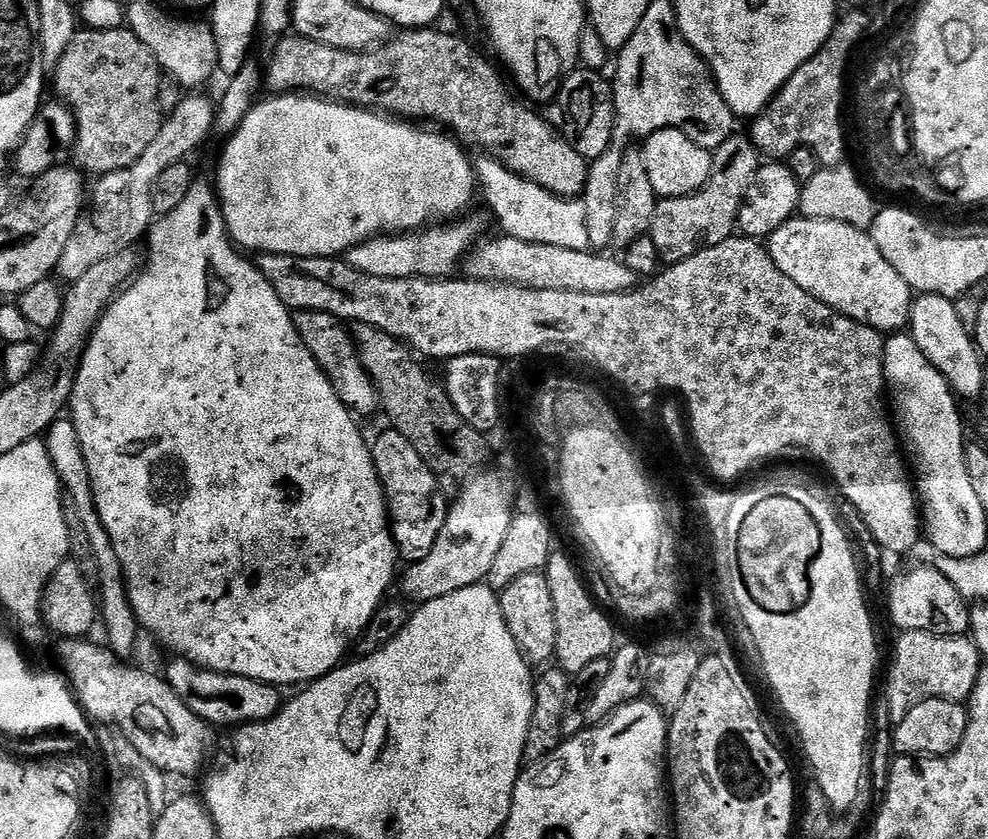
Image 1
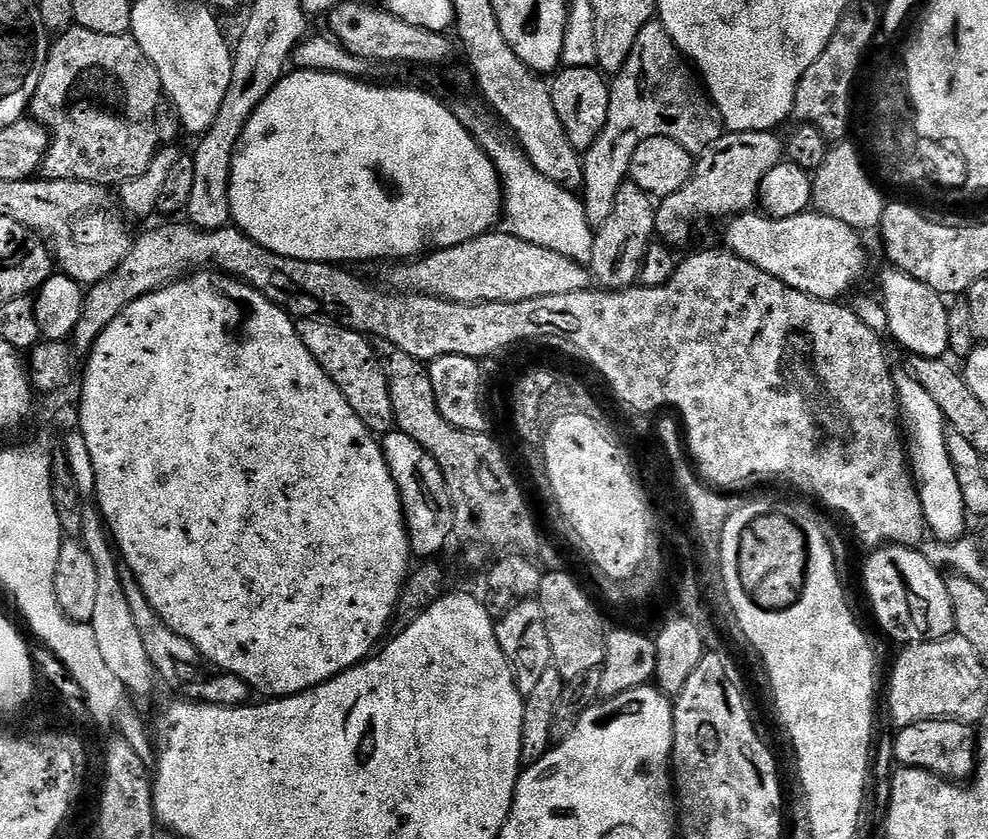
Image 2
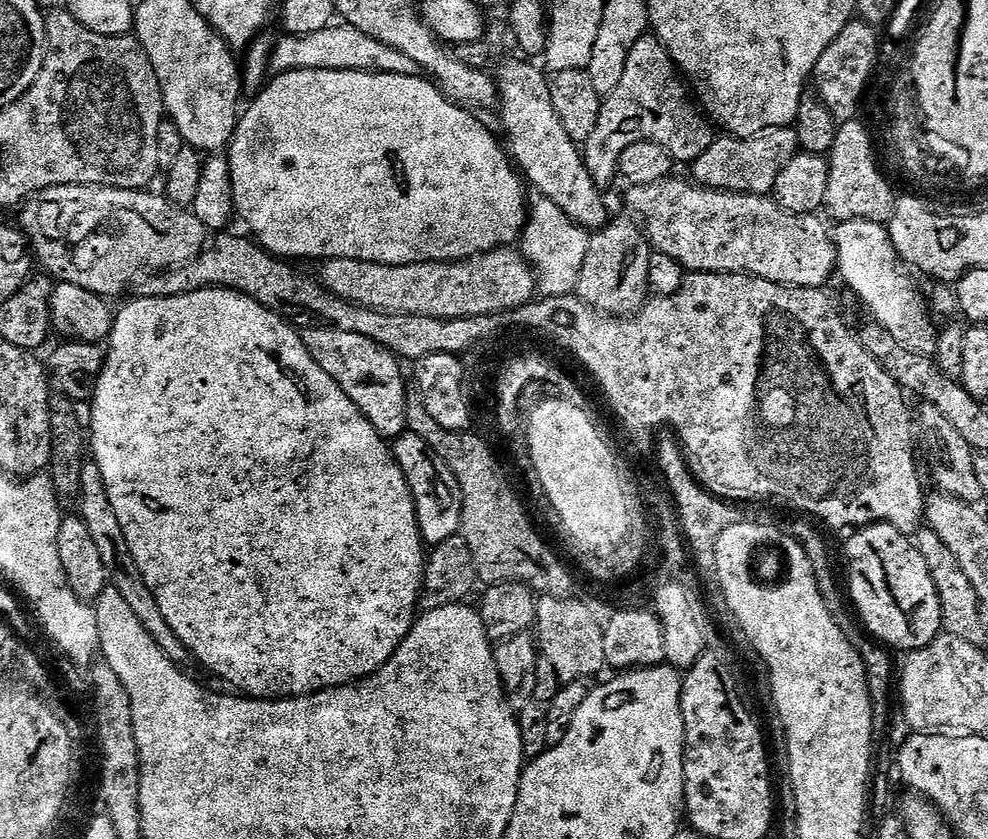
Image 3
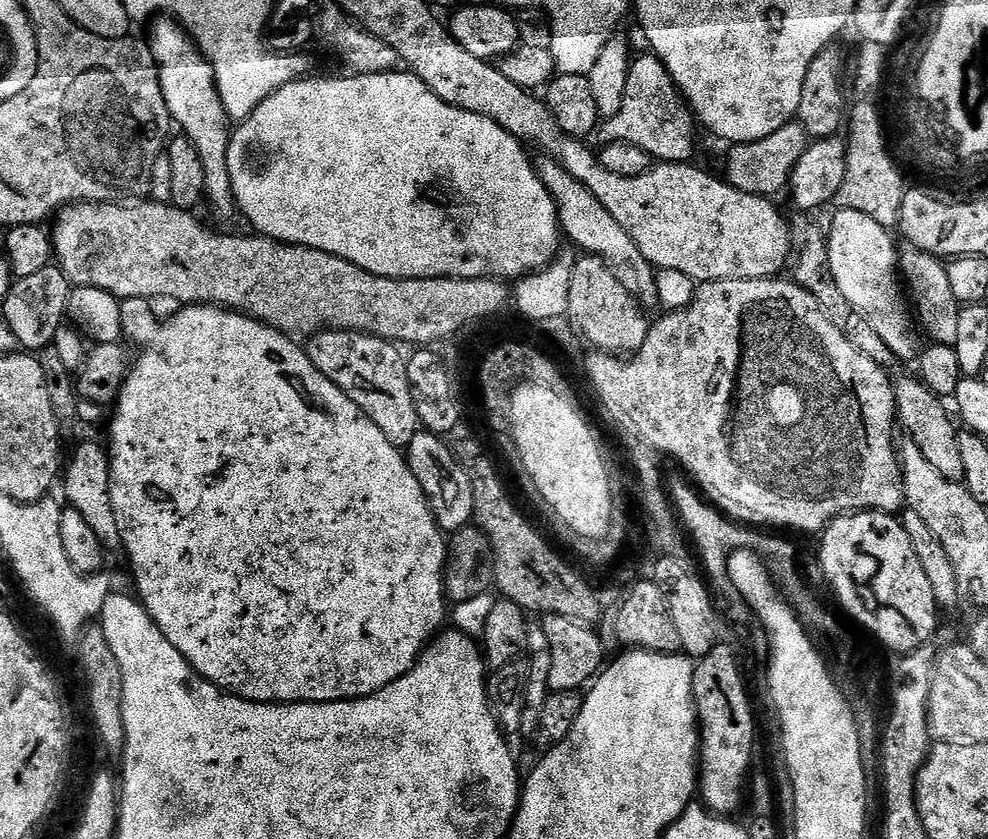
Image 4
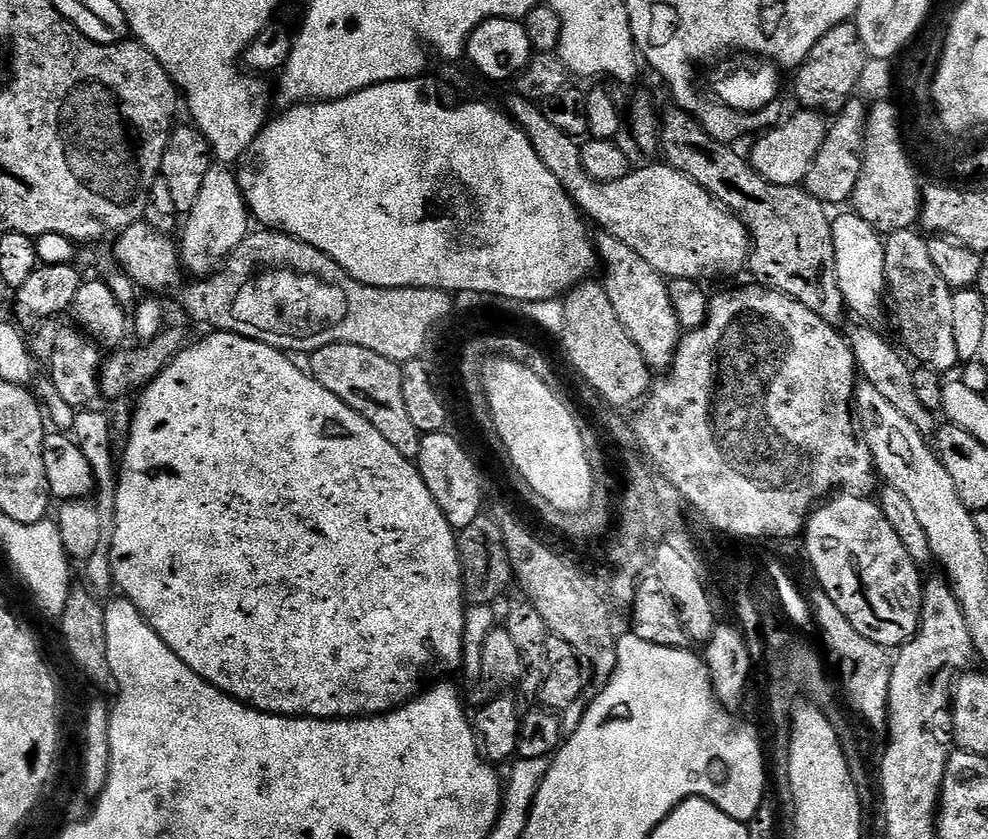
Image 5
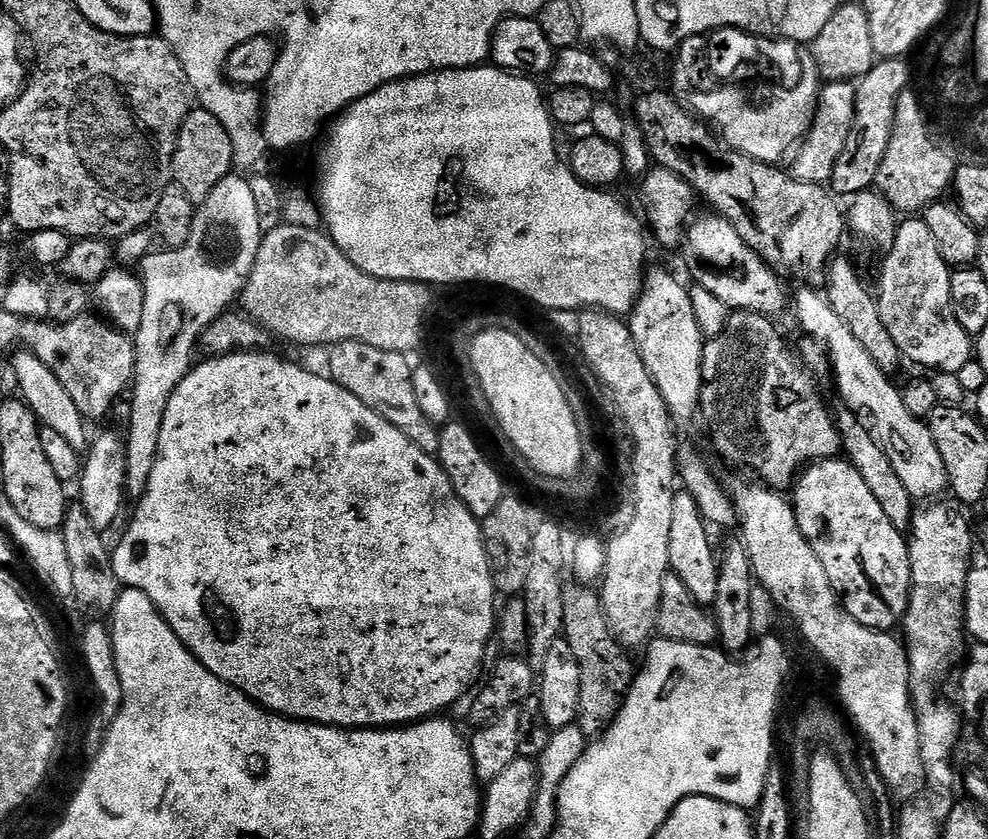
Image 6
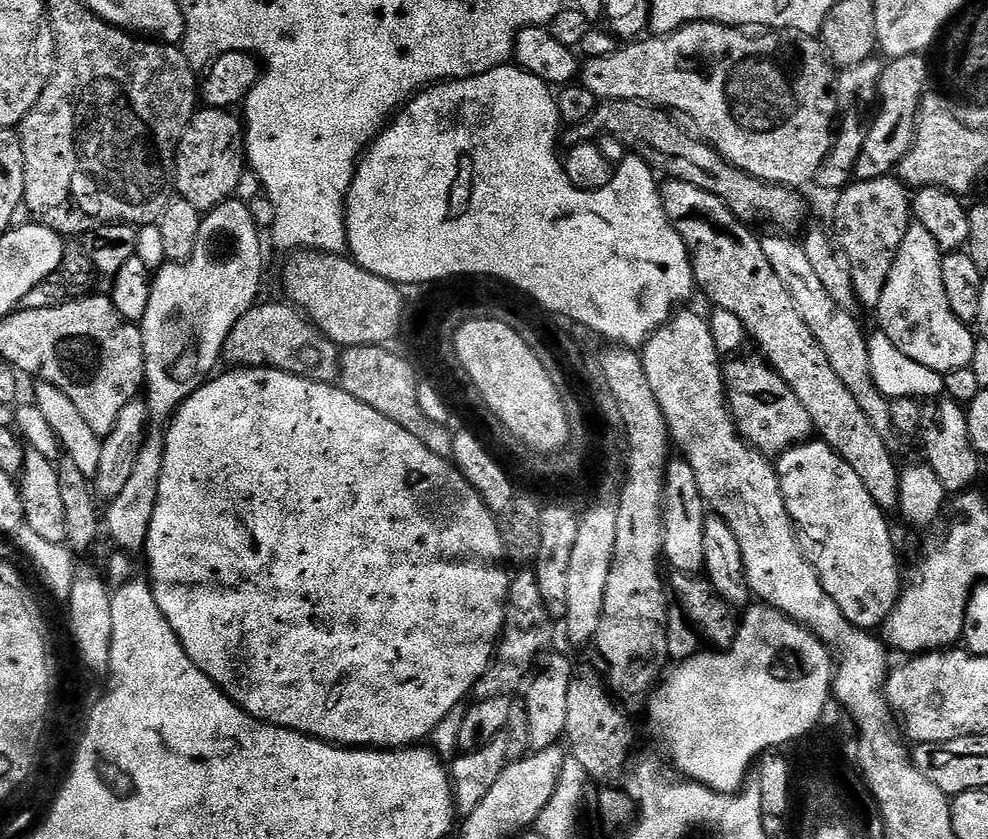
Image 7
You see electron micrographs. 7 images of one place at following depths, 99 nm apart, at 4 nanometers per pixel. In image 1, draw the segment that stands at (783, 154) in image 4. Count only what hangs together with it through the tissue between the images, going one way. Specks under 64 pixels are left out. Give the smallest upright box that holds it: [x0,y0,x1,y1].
[647,134,762,265]

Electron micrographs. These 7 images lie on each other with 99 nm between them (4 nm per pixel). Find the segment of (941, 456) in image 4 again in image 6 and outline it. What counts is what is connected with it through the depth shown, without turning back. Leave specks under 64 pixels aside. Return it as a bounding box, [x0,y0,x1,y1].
[826,254,902,374]

